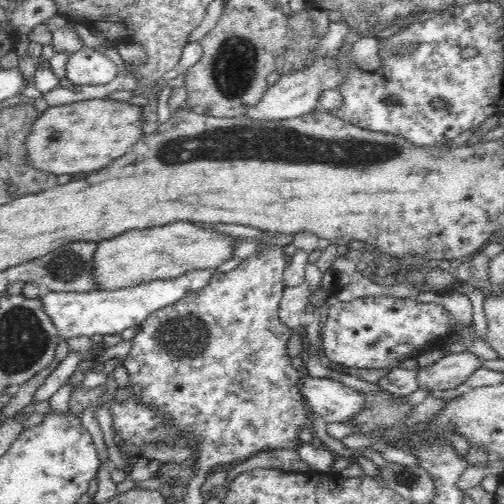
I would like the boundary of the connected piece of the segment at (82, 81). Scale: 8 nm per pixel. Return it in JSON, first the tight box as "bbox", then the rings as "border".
{"bbox":[65,45,118,85],"border":[[[85,45],[69,56],[65,77],[74,85],[99,85],[113,81],[118,73],[118,66],[110,58]]]}

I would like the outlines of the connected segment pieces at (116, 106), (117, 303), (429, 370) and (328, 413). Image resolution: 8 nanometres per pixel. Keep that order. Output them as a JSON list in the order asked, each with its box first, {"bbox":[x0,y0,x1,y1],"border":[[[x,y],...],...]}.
[{"bbox":[28,96,147,178],"border":[[[108,96],[49,107],[35,121],[28,136],[28,164],[56,178],[64,174],[88,174],[108,167],[120,156],[127,156],[143,139],[147,122],[143,120],[142,109],[128,102],[111,100]]]},{"bbox":[40,268,216,340],"border":[[[216,268],[192,270],[175,279],[151,280],[150,282],[130,288],[90,292],[52,292],[43,290],[40,297],[44,312],[52,319],[60,339],[66,340],[77,336],[94,336],[94,334],[120,334],[130,326],[140,326],[152,312],[174,304],[189,292],[207,286]]]},{"bbox":[416,350,483,391],"border":[[[467,350],[460,353],[449,353],[428,367],[419,367],[416,379],[419,389],[424,391],[447,391],[463,389],[468,378],[478,368],[482,368],[483,360]]]},{"bbox":[300,377,366,423],"border":[[[311,377],[300,380],[300,391],[308,408],[326,423],[346,422],[358,416],[366,404],[363,394],[336,379]]]}]

